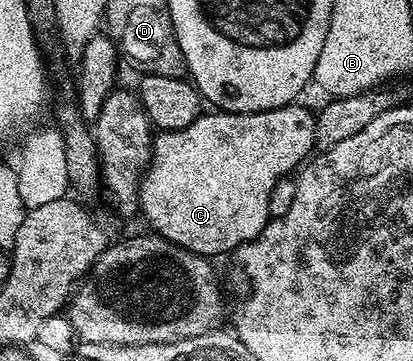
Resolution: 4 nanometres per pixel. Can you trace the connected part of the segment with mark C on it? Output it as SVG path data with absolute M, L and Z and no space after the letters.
M299 102L290 103L286 107L270 109L269 111L259 111L258 113L234 113L233 111L213 110L213 115L202 113L186 129L177 131L160 131L152 141L152 162L149 163L144 178L140 180L140 211L148 218L148 223L155 234L160 235L166 241L178 245L182 249L190 249L194 253L205 257L220 255L223 251L235 252L237 247L248 243L251 239L256 239L262 233L264 226L268 224L270 212L268 206L272 203L272 194L276 191L280 179L284 179L288 174L291 176L313 154L316 147L314 129L316 128L315 114L306 108L300 107Z

